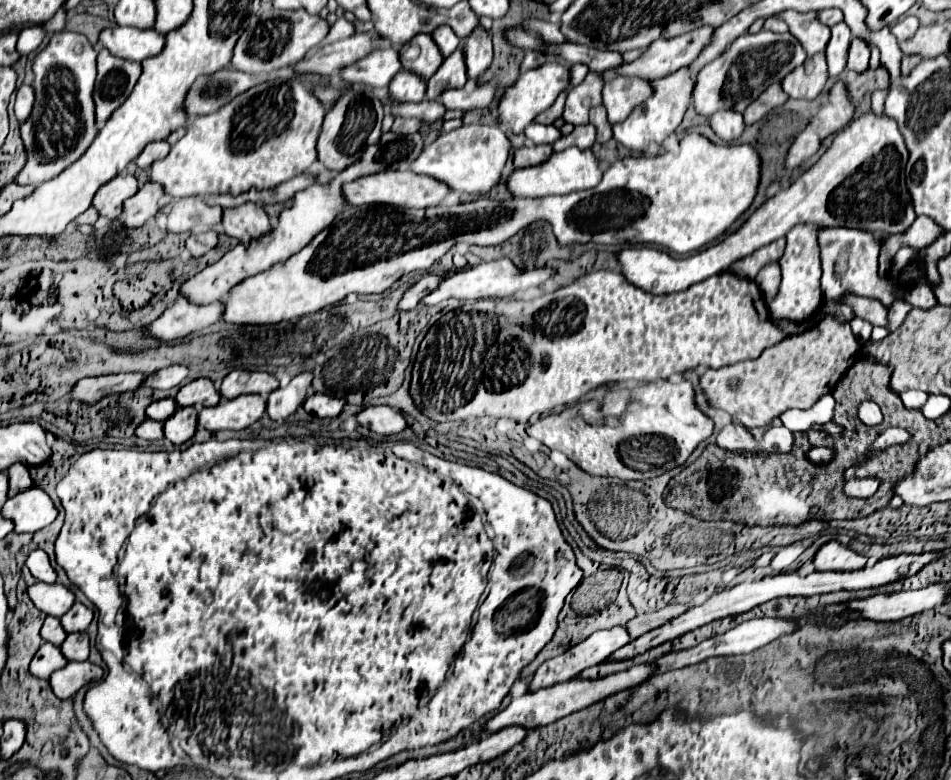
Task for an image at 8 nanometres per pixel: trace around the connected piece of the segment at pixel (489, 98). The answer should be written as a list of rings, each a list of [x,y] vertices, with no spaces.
[[[497,82],[485,84],[485,86],[463,86],[463,88],[453,88],[445,90],[439,94],[439,102],[447,110],[473,110],[473,108],[483,108],[493,102]]]

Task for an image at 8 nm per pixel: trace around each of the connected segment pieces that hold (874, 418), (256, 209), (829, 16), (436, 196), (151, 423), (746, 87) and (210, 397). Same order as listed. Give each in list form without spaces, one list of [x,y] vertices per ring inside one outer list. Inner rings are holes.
[[[863,402],[859,406],[859,412],[857,412],[859,420],[867,426],[875,426],[883,421],[883,415],[880,408],[875,404],[875,402]]]
[[[253,202],[243,206],[223,210],[223,228],[225,234],[239,238],[239,242],[251,242],[253,238],[261,238],[261,234],[269,234],[271,224],[267,212]]]
[[[823,10],[823,12],[817,12],[817,20],[825,26],[833,26],[843,20],[843,14],[841,10]]]
[[[385,170],[381,174],[369,174],[367,178],[357,178],[343,186],[343,198],[351,206],[393,204],[393,206],[405,206],[405,208],[429,208],[429,206],[437,206],[449,192],[451,190],[447,186],[441,186],[441,182],[429,176],[409,172],[409,170],[407,172]]]
[[[147,418],[135,432],[139,438],[145,438],[145,440],[161,440],[163,438],[163,424]]]
[[[761,30],[757,34],[741,34],[719,58],[709,62],[695,78],[693,106],[699,116],[711,116],[717,110],[737,110],[739,114],[773,82],[783,80],[791,70],[805,62],[805,50],[793,34],[775,34]]]
[[[197,378],[189,384],[185,384],[179,394],[177,394],[177,404],[181,408],[185,406],[195,406],[195,408],[205,408],[205,406],[217,406],[219,400],[221,400],[221,394],[219,390],[213,386],[211,380],[207,378]]]

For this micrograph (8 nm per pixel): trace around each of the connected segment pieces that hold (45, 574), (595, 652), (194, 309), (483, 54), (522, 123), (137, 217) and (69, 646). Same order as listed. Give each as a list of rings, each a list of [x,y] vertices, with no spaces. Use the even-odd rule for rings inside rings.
[[[33,550],[27,558],[27,568],[31,570],[33,578],[39,582],[49,582],[53,584],[57,580],[57,572],[53,570],[49,556],[43,550]]]
[[[615,626],[609,630],[599,630],[591,634],[585,642],[569,648],[565,654],[543,662],[529,684],[529,692],[537,688],[547,688],[559,682],[573,680],[581,670],[601,664],[607,660],[615,650],[629,642],[629,632],[625,626]]]
[[[179,296],[177,302],[165,310],[161,318],[149,324],[149,332],[159,342],[183,340],[185,336],[199,332],[221,320],[223,300],[213,304],[195,304],[189,298]]]
[[[477,28],[469,38],[465,38],[465,62],[467,62],[467,76],[477,80],[481,74],[487,72],[493,60],[493,44],[487,30]]]
[[[547,60],[543,66],[523,72],[517,78],[517,82],[505,90],[505,94],[497,106],[499,124],[509,126],[513,134],[521,134],[535,120],[535,116],[545,112],[555,102],[559,92],[563,92],[567,88],[569,88],[569,68],[559,64],[557,60],[551,60],[551,62]]]
[[[147,182],[135,196],[127,198],[123,202],[123,212],[121,212],[121,226],[123,228],[139,228],[143,226],[149,218],[153,218],[159,210],[159,200],[163,198],[163,188],[161,184],[151,184]]]
[[[75,632],[65,638],[61,644],[61,652],[67,660],[87,660],[89,658],[89,636],[87,632]]]

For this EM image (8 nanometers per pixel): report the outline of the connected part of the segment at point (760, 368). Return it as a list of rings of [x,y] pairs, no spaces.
[[[825,318],[823,322],[813,326],[811,330],[807,330],[803,334],[789,336],[781,344],[765,350],[757,360],[745,360],[745,362],[737,362],[733,366],[705,372],[701,376],[701,388],[705,390],[705,394],[709,396],[709,402],[715,408],[729,412],[731,418],[739,420],[745,428],[759,428],[759,426],[771,424],[773,418],[781,416],[789,408],[807,410],[821,396],[833,392],[839,378],[853,366],[853,360],[859,358],[859,354],[857,354],[859,350],[861,350],[861,342],[853,336],[849,324],[845,326],[845,324],[837,322],[835,318]]]

